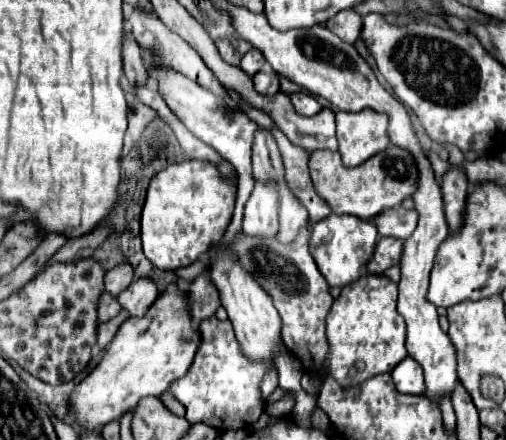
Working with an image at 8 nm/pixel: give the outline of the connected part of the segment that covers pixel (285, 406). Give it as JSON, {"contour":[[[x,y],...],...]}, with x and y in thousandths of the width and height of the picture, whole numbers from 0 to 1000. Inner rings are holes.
{"contour":[[[569,889],[569,893],[565,893],[565,902],[557,902],[553,911],[538,916],[538,920],[530,916],[530,920],[526,920],[526,934],[530,934],[530,943],[561,948],[561,943],[573,943],[577,925],[581,925],[581,898]]]}

